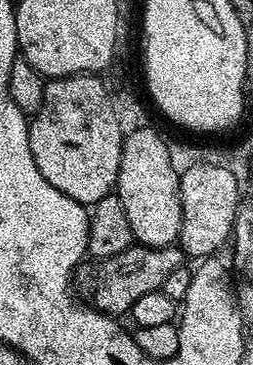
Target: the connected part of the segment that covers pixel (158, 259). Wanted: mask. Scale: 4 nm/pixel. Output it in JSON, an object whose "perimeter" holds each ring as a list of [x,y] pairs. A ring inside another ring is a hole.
{"perimeter":[[[133,243],[126,251],[118,251],[118,255],[81,264],[74,274],[74,289],[93,309],[109,315],[127,314],[142,295],[161,292],[166,275],[185,264],[186,254],[179,244],[146,247]]]}

